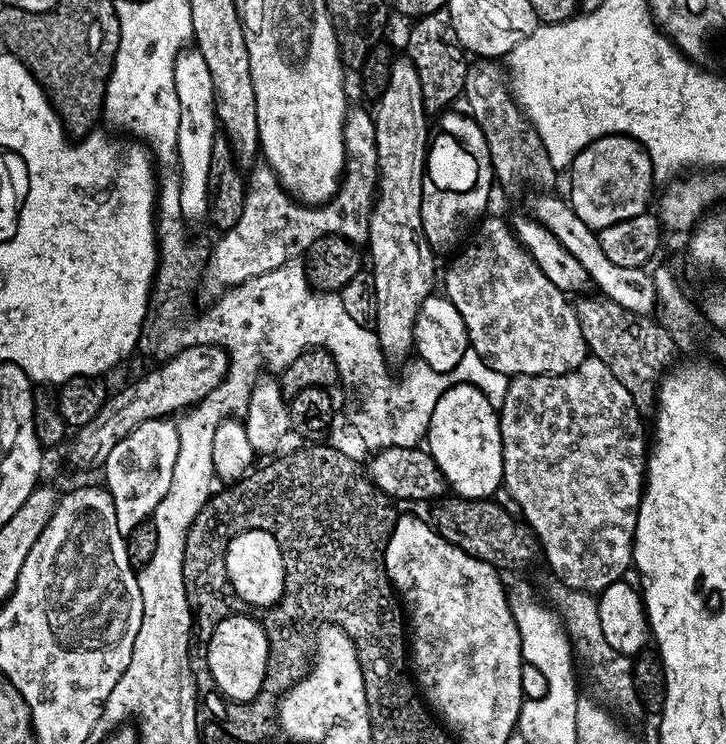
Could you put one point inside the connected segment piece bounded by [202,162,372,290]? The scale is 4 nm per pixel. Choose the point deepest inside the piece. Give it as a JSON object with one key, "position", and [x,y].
{"position":[275,227]}

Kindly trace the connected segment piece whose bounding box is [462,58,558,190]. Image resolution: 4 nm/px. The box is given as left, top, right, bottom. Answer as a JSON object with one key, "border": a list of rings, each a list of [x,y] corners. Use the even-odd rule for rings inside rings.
{"border":[[[476,58],[469,63],[464,79],[463,103],[468,103],[467,111],[486,138],[490,150],[490,162],[497,181],[508,188],[520,188],[523,184],[537,184],[540,190],[548,190],[558,176],[558,170],[550,166],[546,146],[538,138],[538,130],[529,122],[516,97],[512,95],[506,72],[495,59]]]}

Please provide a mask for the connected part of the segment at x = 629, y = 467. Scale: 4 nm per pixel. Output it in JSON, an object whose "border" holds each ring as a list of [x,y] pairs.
{"border":[[[589,358],[565,376],[514,376],[508,381],[505,401],[498,409],[500,433],[502,434],[502,462],[504,463],[503,491],[509,492],[518,502],[519,515],[525,524],[536,534],[542,545],[542,552],[548,555],[548,564],[557,581],[579,592],[598,594],[606,586],[625,579],[632,568],[632,539],[636,529],[636,511],[640,509],[640,497],[646,479],[646,448],[644,452],[644,424],[642,413],[634,406],[630,390],[614,378],[606,362]]]}

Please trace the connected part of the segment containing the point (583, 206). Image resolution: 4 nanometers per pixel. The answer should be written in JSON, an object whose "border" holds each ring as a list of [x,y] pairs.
{"border":[[[603,136],[590,142],[574,158],[572,175],[572,208],[594,230],[614,226],[614,222],[626,222],[638,214],[649,211],[648,199],[652,196],[654,181],[652,163],[646,149],[627,136]]]}

